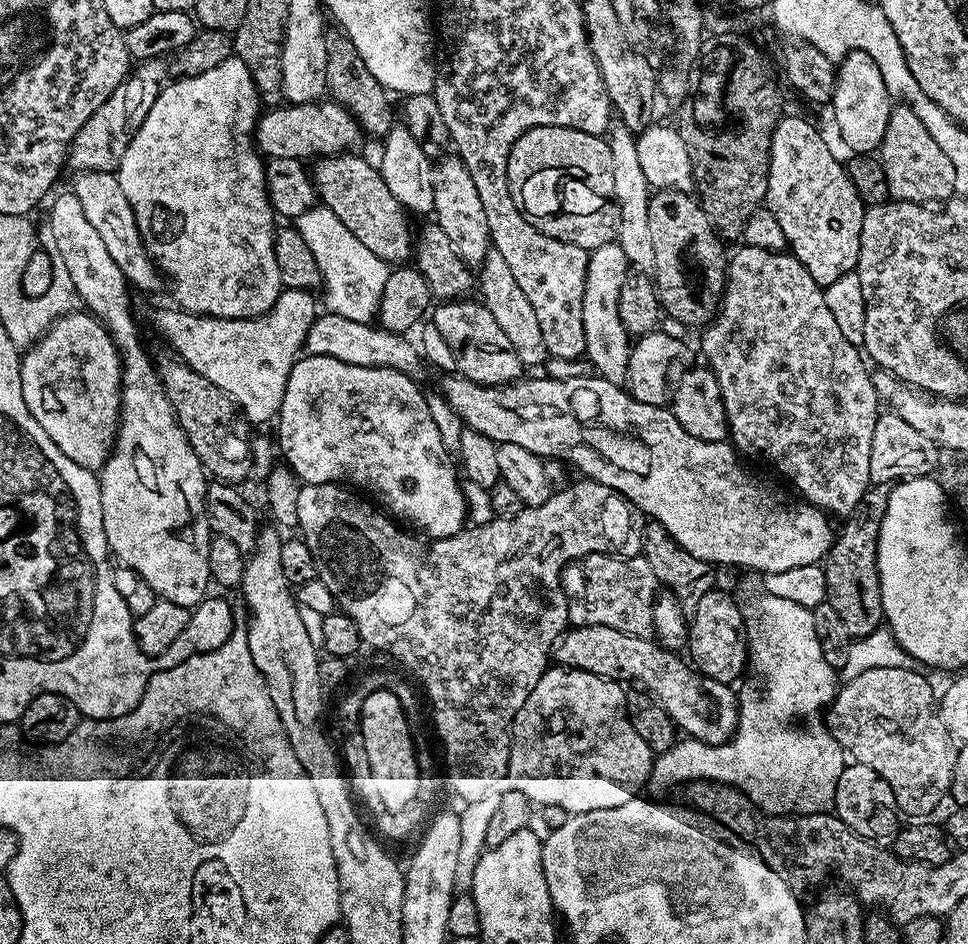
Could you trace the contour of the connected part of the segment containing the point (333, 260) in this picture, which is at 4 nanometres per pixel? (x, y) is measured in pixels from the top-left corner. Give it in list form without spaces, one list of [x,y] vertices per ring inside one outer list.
[[[329,210],[323,214],[324,220],[329,226],[326,234],[318,242],[312,240],[308,244],[320,267],[322,293],[324,292],[324,300],[328,303],[327,311],[363,324],[375,321],[381,311],[383,291],[386,290],[386,282],[390,271],[389,265],[382,258],[378,258],[378,254],[368,250],[336,215]]]

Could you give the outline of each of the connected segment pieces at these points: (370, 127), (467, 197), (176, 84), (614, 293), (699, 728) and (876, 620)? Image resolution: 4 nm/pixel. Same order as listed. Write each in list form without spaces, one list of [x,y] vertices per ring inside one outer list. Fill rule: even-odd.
[[[332,30],[327,33],[326,40],[326,78],[327,91],[331,99],[344,105],[352,112],[353,117],[360,123],[361,129],[370,137],[383,138],[394,127],[392,120],[392,104],[388,101],[390,92],[375,80],[374,75],[362,62],[358,50],[344,32]]]
[[[451,154],[444,157],[436,167],[433,167],[434,218],[437,224],[442,226],[446,236],[450,238],[453,246],[459,252],[460,257],[470,268],[479,267],[486,253],[491,248],[489,230],[479,223],[478,207],[480,188],[474,180],[475,175],[469,171],[462,156]],[[477,212],[477,216],[475,215]]]
[[[233,54],[222,66],[214,66],[214,70],[200,72],[197,76],[181,75],[180,80],[173,79],[165,83],[161,88],[154,106],[150,106],[150,114],[142,122],[142,126],[132,136],[132,141],[126,146],[126,154],[122,154],[120,167],[115,174],[122,186],[122,194],[126,194],[128,202],[134,210],[136,225],[140,231],[140,240],[144,249],[157,265],[172,279],[172,292],[176,295],[175,302],[185,312],[194,315],[218,316],[222,319],[250,319],[253,316],[261,316],[270,311],[278,301],[276,294],[277,285],[260,284],[264,280],[264,260],[260,256],[269,255],[270,237],[273,235],[272,220],[274,213],[268,202],[268,189],[266,187],[266,164],[254,143],[254,133],[258,121],[256,112],[256,100],[258,93],[255,84],[252,83],[250,70]]]
[[[613,242],[594,249],[588,257],[588,272],[584,276],[582,298],[582,322],[584,323],[584,356],[593,364],[595,371],[604,379],[616,376],[616,384],[623,385],[620,372],[628,372],[628,359],[632,353],[629,333],[625,328],[616,328],[620,321],[618,298],[622,282],[628,276],[629,263],[619,244]]]
[[[597,624],[587,625],[586,627],[574,626],[570,629],[567,629],[563,633],[563,636],[559,639],[556,647],[558,648],[557,650],[554,650],[554,656],[556,652],[557,658],[557,660],[555,661],[563,667],[577,668],[582,672],[592,673],[594,675],[598,675],[598,677],[609,678],[611,680],[616,680],[619,682],[627,682],[626,680],[630,680],[632,682],[638,683],[635,685],[643,687],[643,689],[648,692],[649,695],[655,697],[657,703],[660,705],[661,708],[663,708],[665,717],[667,717],[667,719],[671,721],[671,723],[673,720],[673,722],[677,724],[677,726],[675,725],[675,727],[679,729],[679,731],[683,733],[685,737],[692,737],[695,740],[700,740],[701,742],[710,745],[722,744],[724,743],[724,741],[728,740],[729,737],[732,736],[733,732],[736,731],[736,726],[738,723],[739,701],[738,696],[735,696],[735,694],[731,690],[732,686],[728,685],[725,681],[712,679],[704,673],[695,670],[689,663],[685,662],[684,664],[683,660],[679,657],[679,653],[676,653],[673,649],[668,649],[664,647],[664,645],[658,643],[657,641],[654,641],[653,639],[650,639],[649,637],[630,635],[626,634],[624,631],[616,630],[613,627],[598,626]]]
[[[873,487],[864,494],[861,502],[847,517],[841,532],[837,533],[831,550],[822,561],[825,572],[825,603],[833,607],[844,624],[849,637],[866,636],[879,629],[883,623],[881,610],[880,576],[876,573],[876,536],[879,532],[879,518],[887,491]],[[866,506],[873,509],[866,509]]]

